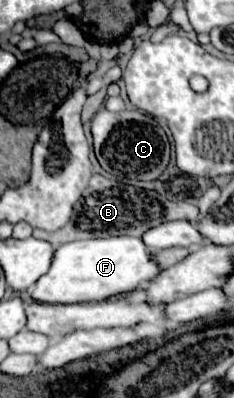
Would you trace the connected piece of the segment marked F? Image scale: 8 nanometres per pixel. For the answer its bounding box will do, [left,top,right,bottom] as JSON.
[29,237,159,303]

